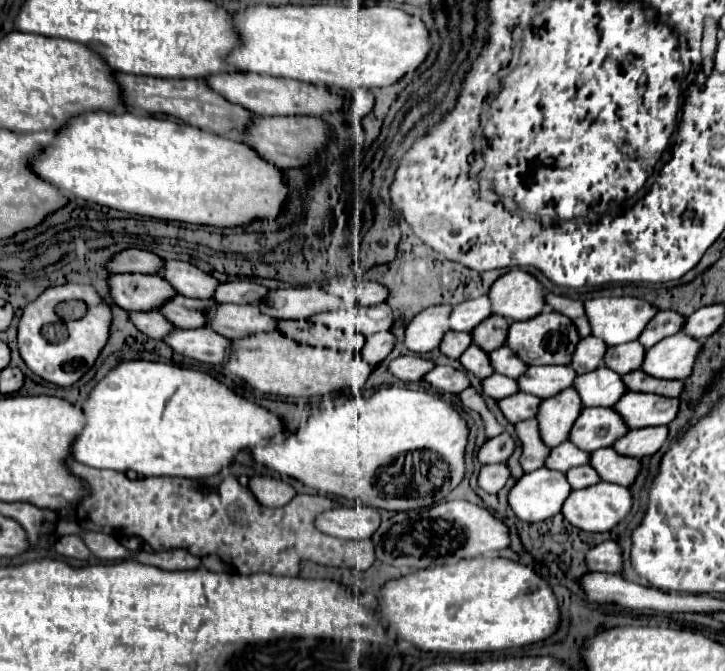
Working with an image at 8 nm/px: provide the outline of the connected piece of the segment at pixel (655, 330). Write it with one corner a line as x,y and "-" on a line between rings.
659,312
649,324
647,328
643,330
643,334
639,336
639,342
645,346
645,348
651,348
655,346
659,340
675,334
675,332
681,332
683,330
683,324
685,324
685,316
677,314
677,312

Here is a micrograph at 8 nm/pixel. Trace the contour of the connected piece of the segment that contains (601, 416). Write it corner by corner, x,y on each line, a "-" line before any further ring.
583,408
569,440
581,450
595,452
595,448
607,448
627,432
623,418
613,408

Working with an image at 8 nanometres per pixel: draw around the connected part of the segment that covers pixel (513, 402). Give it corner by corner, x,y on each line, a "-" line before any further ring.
519,392
519,394
513,394
513,396
507,396
507,398
499,400
499,408
515,424
519,420
535,418
541,402
543,400
539,396
531,396
531,394

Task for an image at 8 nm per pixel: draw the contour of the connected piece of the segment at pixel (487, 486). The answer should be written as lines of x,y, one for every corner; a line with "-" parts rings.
487,464
479,474
479,486
491,494
499,492
511,476
511,468
507,464

